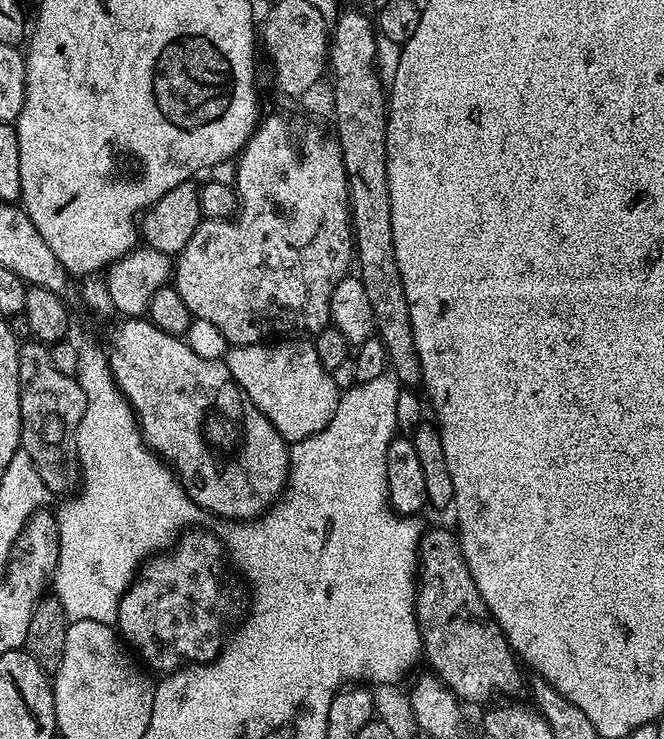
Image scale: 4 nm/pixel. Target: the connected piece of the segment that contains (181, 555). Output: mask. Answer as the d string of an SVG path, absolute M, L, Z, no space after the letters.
M188 530L181 535L180 539L172 545L171 548L145 559L140 565L136 579L132 581L131 586L126 589L124 596L120 600L120 605L116 611L115 627L118 629L119 635L134 649L135 655L139 657L145 665L149 664L152 668L157 668L160 674L174 672L178 668L185 667L190 664L206 664L216 659L220 655L221 648L226 643L226 632L224 636L224 560L226 564L226 553L223 544L220 543L219 535L208 532L196 532L200 530Z

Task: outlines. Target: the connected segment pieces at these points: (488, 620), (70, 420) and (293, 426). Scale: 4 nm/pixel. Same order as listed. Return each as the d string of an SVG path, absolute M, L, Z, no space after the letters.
M432 528L421 535L416 621L420 627L423 659L428 659L433 668L429 669L461 701L476 704L479 700L512 698L523 686L521 661L478 594L455 531Z
M24 342L19 345L19 349L20 448L30 454L49 493L71 493L82 480L80 458L76 454L73 436L86 410L86 394L82 394L82 386L76 376L62 374L54 366L45 345Z
M284 338L279 342L237 344L227 349L229 352L226 355L226 363L236 385L246 394L246 398L250 398L250 402L254 402L254 406L258 406L258 410L262 410L262 414L266 414L274 430L278 430L278 434L282 434L282 438L289 442L305 440L321 432L330 422L330 418L334 418L341 393L332 373L319 361L315 343L308 338L292 339L296 338Z

